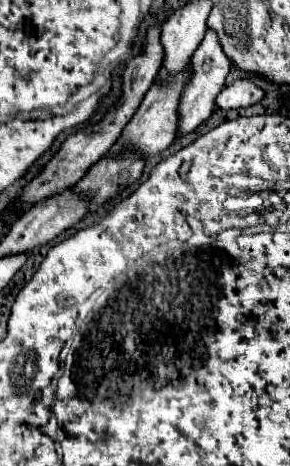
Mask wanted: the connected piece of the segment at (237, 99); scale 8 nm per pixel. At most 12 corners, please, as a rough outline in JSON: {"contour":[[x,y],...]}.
{"contour":[[238,80],[216,98],[218,110],[248,108],[264,92]]}

